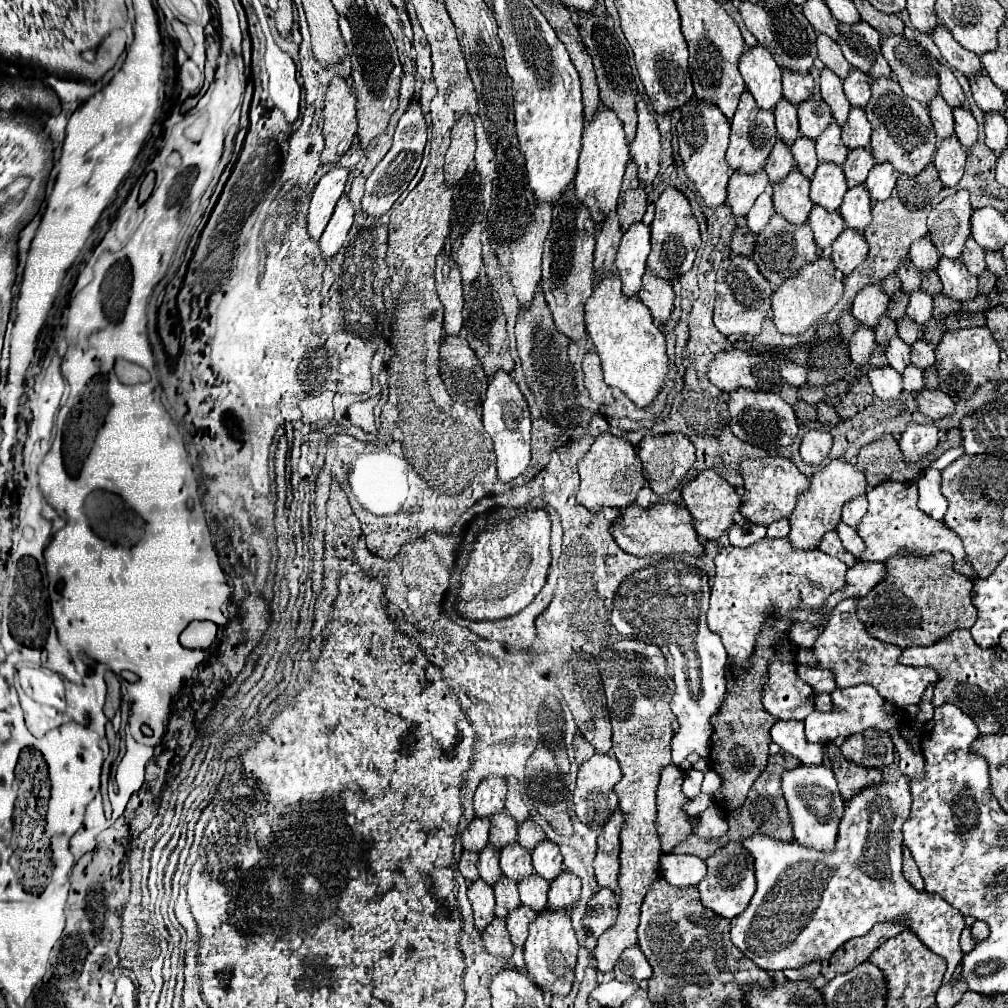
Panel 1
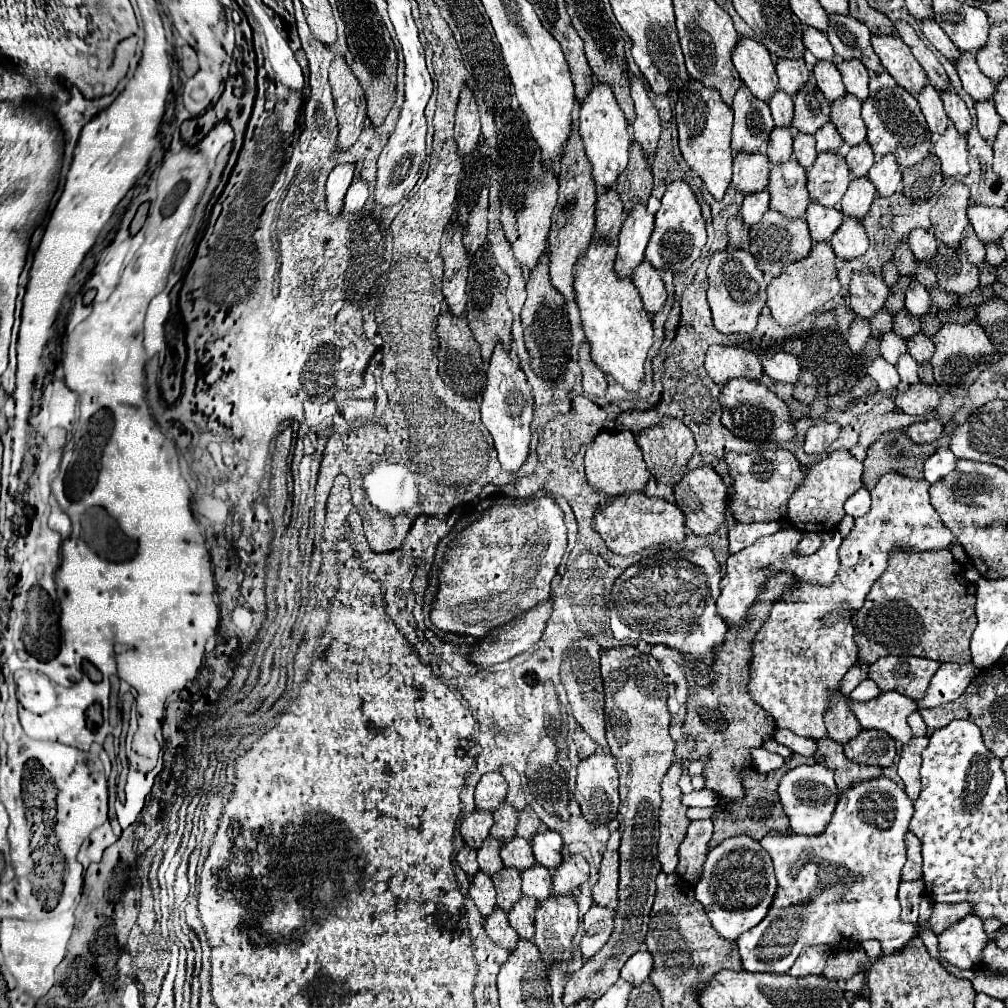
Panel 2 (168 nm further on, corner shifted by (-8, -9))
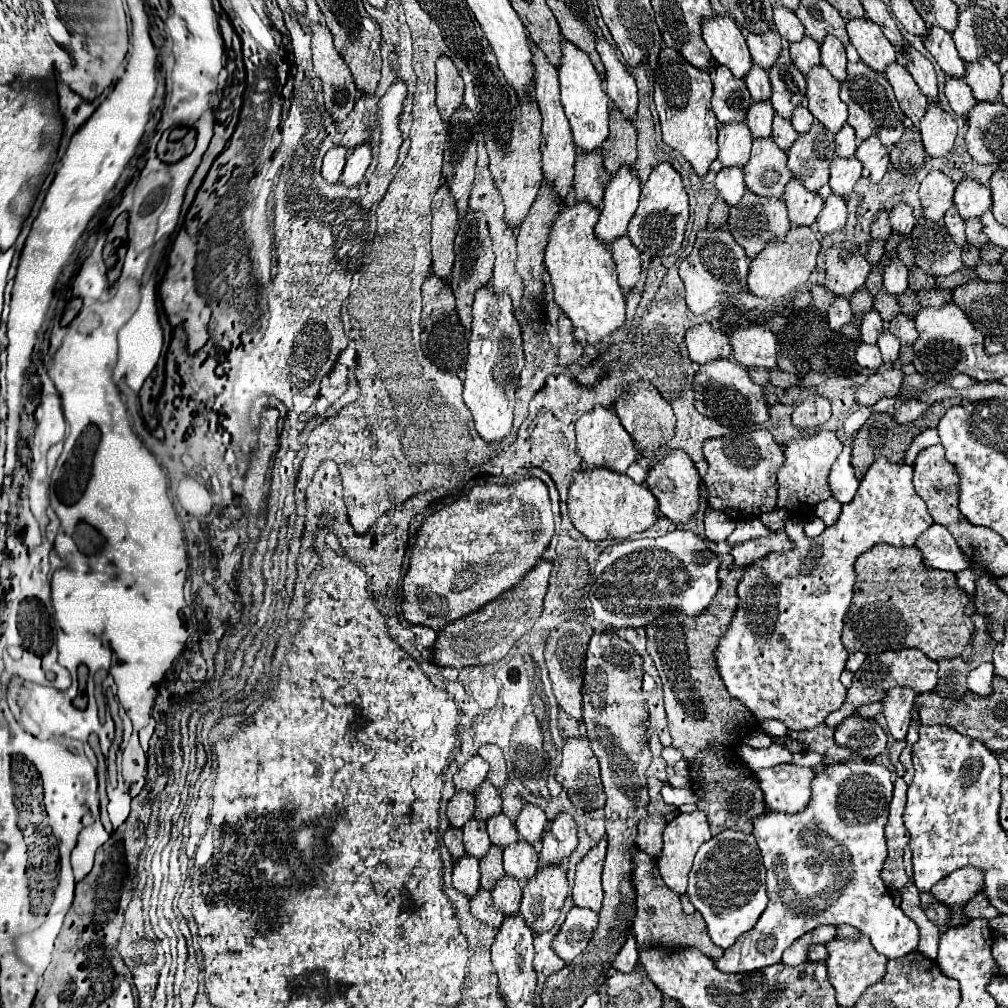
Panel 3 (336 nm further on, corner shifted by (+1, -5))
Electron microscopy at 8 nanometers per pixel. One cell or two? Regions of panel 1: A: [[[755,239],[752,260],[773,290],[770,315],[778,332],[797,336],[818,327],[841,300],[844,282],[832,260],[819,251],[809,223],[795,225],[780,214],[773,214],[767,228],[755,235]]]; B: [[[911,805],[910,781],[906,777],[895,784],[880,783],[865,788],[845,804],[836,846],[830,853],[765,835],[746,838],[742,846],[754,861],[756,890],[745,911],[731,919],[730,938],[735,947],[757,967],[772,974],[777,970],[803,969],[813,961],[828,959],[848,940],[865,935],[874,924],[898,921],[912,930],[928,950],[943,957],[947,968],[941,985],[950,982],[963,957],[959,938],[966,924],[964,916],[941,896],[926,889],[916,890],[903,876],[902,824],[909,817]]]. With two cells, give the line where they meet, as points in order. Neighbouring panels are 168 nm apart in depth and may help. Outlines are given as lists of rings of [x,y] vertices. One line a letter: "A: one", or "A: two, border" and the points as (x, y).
A: two, border (820, 252), (816, 260), (804, 265), (794, 276), (786, 279), (773, 291)
B: one

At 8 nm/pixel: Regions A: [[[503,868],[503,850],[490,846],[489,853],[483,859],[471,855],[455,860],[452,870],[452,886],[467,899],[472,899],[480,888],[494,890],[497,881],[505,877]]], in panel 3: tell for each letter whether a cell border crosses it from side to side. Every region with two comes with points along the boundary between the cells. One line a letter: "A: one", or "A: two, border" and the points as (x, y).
A: two, border (479, 860), (479, 885), (481, 887)

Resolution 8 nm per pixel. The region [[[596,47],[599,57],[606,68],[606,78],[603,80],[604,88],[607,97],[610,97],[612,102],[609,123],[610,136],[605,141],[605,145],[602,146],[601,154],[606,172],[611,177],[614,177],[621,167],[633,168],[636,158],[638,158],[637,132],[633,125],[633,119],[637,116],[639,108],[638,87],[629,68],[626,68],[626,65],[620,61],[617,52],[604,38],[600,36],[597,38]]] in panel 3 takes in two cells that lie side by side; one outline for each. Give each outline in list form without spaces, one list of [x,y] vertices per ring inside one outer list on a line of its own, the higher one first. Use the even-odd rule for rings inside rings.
[[[600,36],[597,38],[596,47],[606,68],[606,78],[603,84],[607,97],[610,97],[612,105],[622,113],[622,116],[626,117],[626,120],[633,120],[639,108],[638,87],[634,76],[604,38]]]
[[[611,106],[610,136],[601,148],[606,172],[614,177],[621,167],[631,167],[638,158],[637,132],[633,120],[626,120],[622,113]]]

